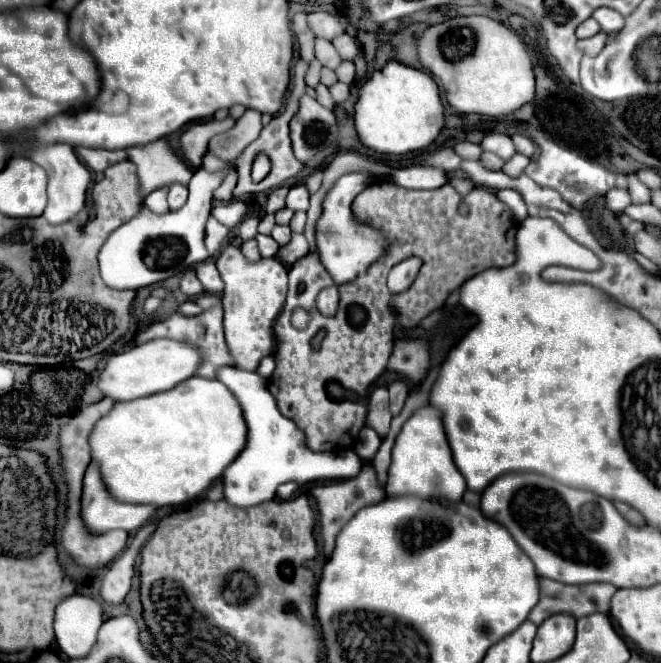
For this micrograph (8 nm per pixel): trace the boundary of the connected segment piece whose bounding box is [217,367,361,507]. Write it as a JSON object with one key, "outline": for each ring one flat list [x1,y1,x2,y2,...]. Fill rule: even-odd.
{"outline":[[223,367,217,375,221,383,225,383,241,403,241,409,245,409,245,421,249,423,249,439,245,445,245,451,225,469,223,485,225,485,225,499,231,505,237,507,253,507,265,501,271,501,275,497,275,491,281,483,297,481,297,483,309,483,317,479,347,479,357,475,361,469,361,459,351,453,313,453,309,449,297,447,295,439,295,423,281,415,277,409,277,401,267,389,267,379,249,373,237,367]]}

